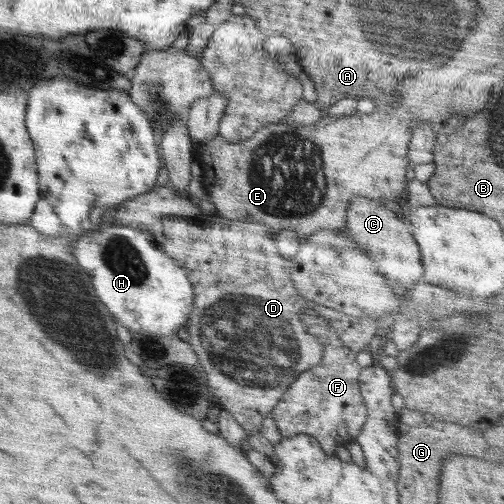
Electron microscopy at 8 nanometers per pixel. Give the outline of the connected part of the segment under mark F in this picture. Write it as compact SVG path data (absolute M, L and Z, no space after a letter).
M304 311L302 322L310 328L310 332L319 335L318 339L324 344L323 361L298 375L278 400L271 414L282 438L313 436L322 450L332 456L336 454L337 446L346 446L356 440L366 420L367 410L359 382L359 374L363 368L359 365L357 353L343 346L335 335L329 337L330 327L326 326L326 321L316 311Z

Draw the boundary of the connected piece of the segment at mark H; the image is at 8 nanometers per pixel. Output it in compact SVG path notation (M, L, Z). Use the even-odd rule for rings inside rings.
M117 218L117 220L120 220L120 224L104 225L104 227L100 228L100 230L95 232L93 235L82 235L74 240L74 245L72 245L72 254L74 254L76 262L89 275L91 275L95 293L98 298L102 300L102 304L108 308L108 312L114 316L114 320L116 320L118 324L122 324L122 326L124 326L124 328L128 328L130 332L144 331L158 336L177 335L178 330L180 330L180 328L184 328L184 326L186 326L186 322L188 322L188 318L190 318L190 312L192 312L193 302L195 299L195 289L197 287L193 286L193 284L188 280L187 269L180 266L180 262L178 262L178 260L169 257L162 249L161 245L154 243L152 236L147 229L133 225L124 225L124 221L120 218Z

